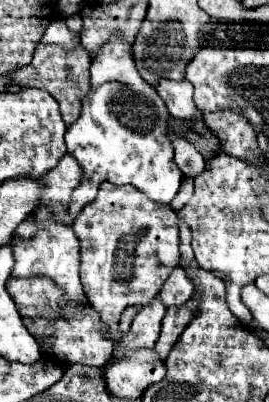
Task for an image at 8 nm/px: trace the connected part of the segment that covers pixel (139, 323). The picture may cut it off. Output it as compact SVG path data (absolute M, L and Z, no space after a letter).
M159 298L153 300L149 306L143 306L131 324L131 330L125 334L125 338L121 338L123 348L129 350L153 348L155 342L159 340L163 314L165 314L165 306L161 304Z

